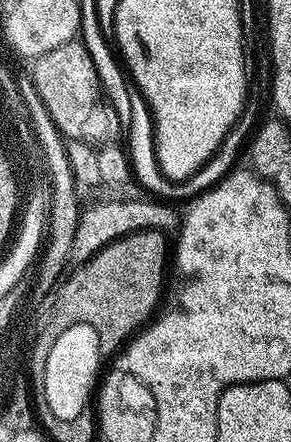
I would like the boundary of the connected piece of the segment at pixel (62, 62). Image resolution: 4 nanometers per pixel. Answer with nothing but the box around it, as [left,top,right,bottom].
[29,39,117,146]

